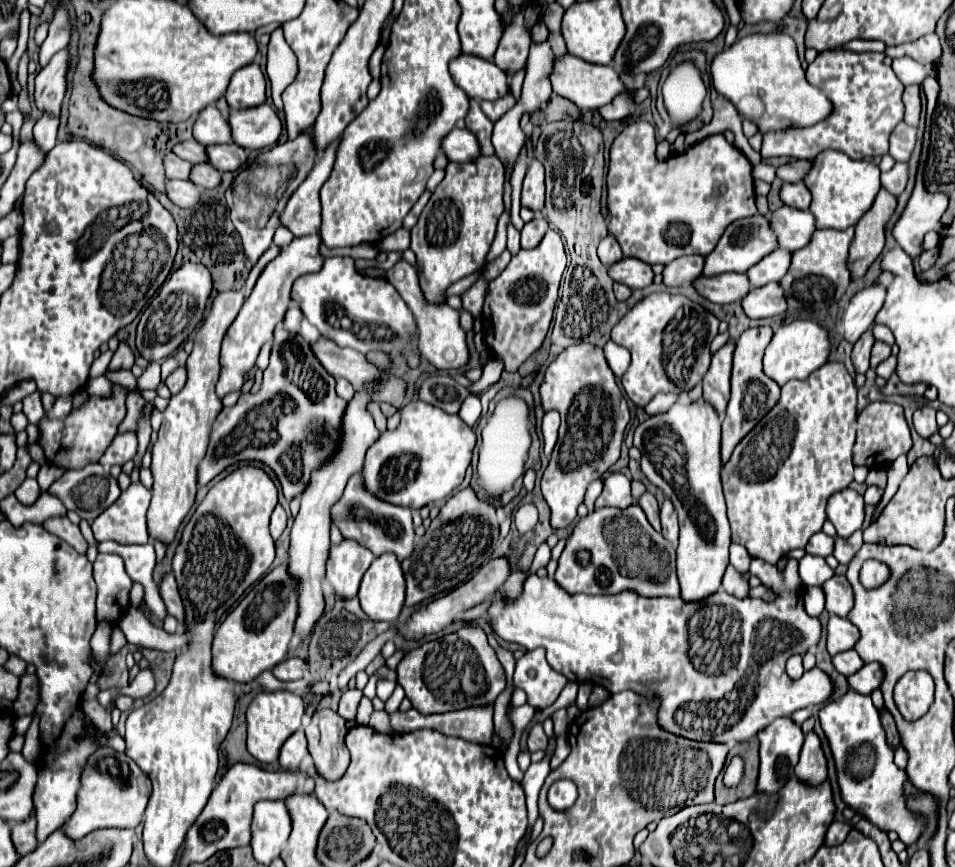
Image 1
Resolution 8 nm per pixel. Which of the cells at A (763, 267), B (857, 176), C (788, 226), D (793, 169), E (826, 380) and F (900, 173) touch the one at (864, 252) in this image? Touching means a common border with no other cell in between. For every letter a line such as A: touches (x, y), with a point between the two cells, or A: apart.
A: apart
B: touches (869, 208)
C: apart
D: apart
E: apart
F: touches (888, 191)

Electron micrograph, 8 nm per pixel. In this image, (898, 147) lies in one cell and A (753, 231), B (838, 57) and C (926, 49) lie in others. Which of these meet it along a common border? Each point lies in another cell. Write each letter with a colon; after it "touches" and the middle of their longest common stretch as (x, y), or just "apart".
A: apart
B: touches (891, 134)
C: apart

